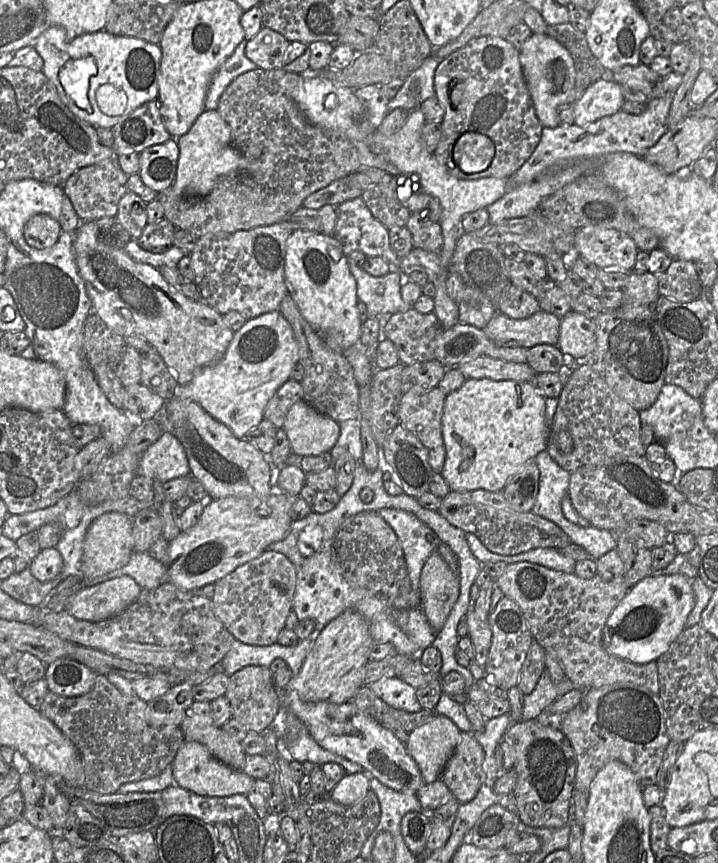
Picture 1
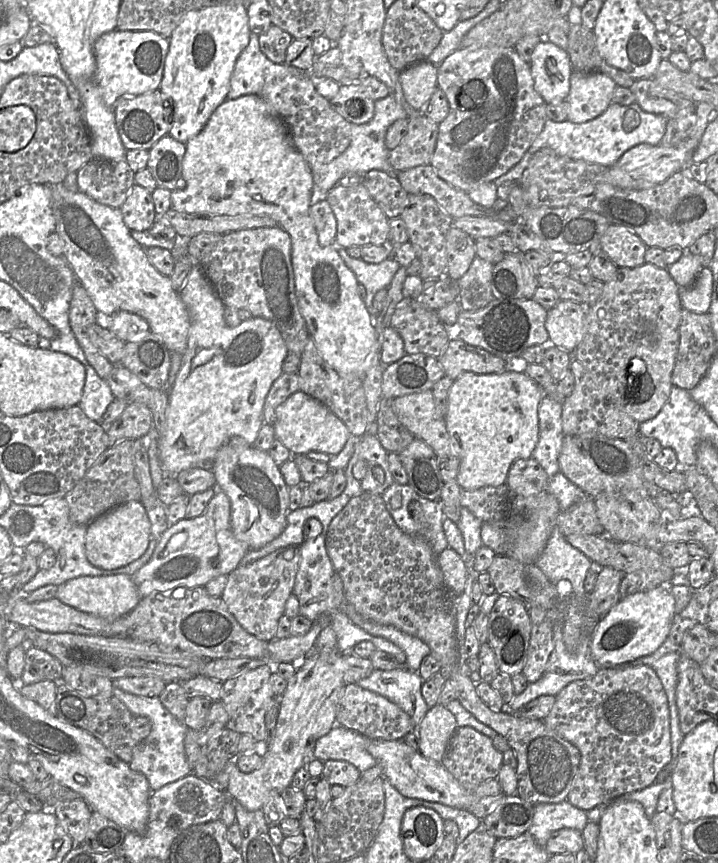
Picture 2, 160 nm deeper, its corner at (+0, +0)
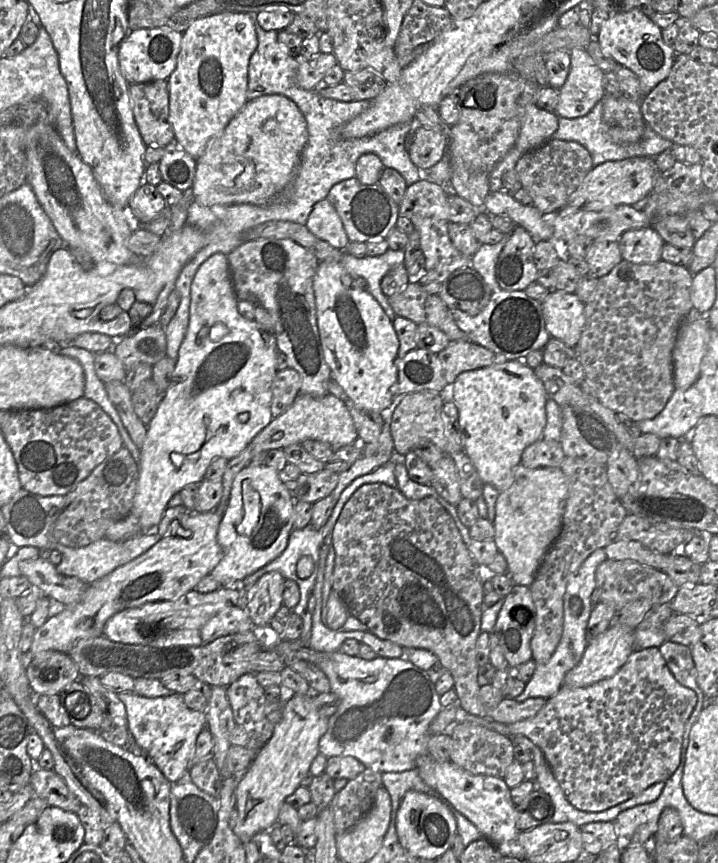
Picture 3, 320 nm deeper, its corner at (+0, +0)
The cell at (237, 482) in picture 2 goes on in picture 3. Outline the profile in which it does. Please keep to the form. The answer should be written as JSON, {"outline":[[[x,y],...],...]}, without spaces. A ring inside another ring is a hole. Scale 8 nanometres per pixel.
{"outline":[[[247,465],[233,480],[230,498],[217,532],[223,557],[210,574],[222,586],[242,582],[284,551],[293,523],[294,500],[279,473],[270,466]]]}

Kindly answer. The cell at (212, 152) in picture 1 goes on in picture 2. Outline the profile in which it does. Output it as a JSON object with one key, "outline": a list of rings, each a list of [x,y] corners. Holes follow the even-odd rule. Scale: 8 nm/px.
{"outline":[[[257,94],[225,100],[211,114],[203,129],[185,144],[182,184],[171,191],[171,208],[190,214],[255,215],[272,218],[291,238],[291,262],[300,312],[322,358],[342,375],[362,378],[377,331],[358,291],[355,274],[344,263],[337,246],[323,246],[310,216],[313,174],[293,146],[284,124],[271,115]]]}

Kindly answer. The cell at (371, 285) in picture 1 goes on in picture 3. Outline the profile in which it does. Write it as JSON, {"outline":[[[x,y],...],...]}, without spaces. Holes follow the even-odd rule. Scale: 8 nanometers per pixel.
{"outline":[[[388,249],[382,255],[362,258],[344,252],[339,261],[352,276],[362,277],[366,280],[367,292],[377,300],[391,321],[395,320],[396,314],[389,304],[388,297],[381,290],[381,280],[390,269],[403,264],[404,257],[404,250]]]}

